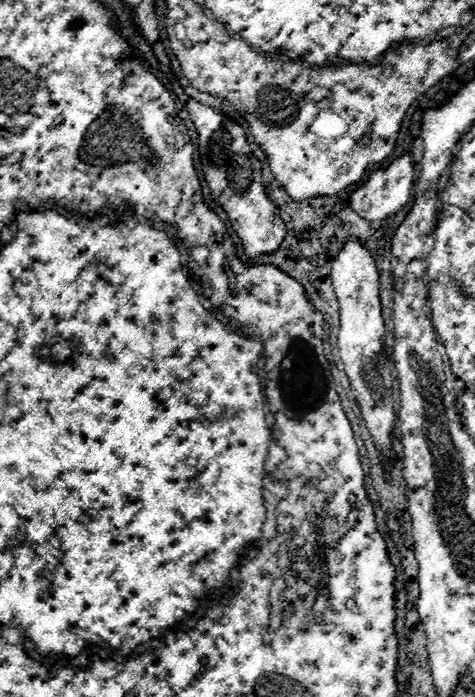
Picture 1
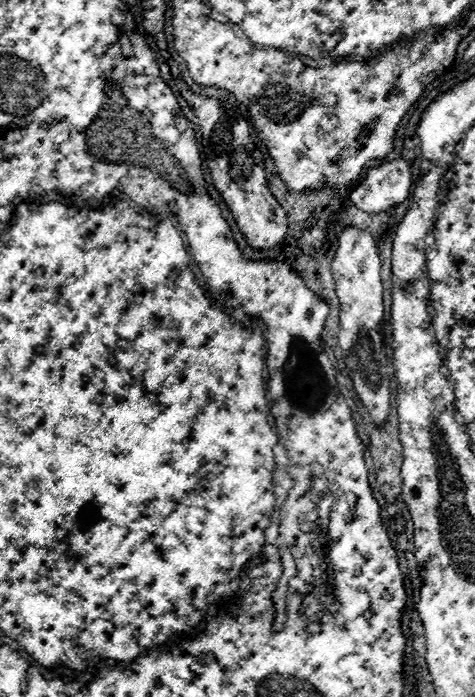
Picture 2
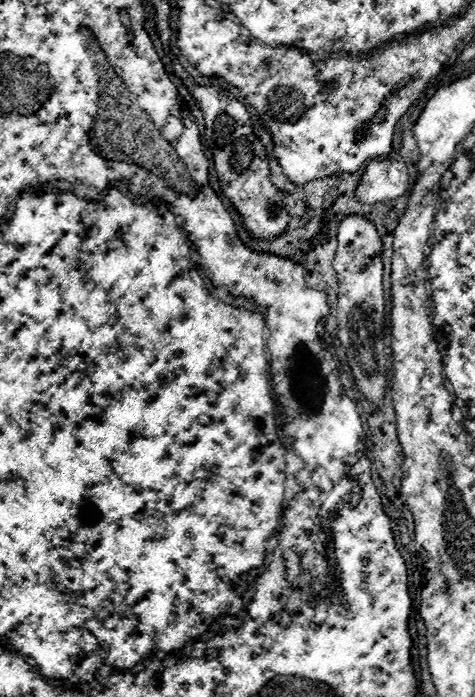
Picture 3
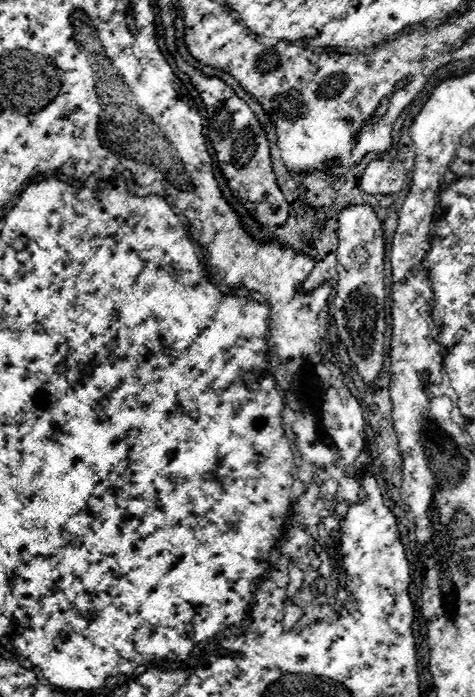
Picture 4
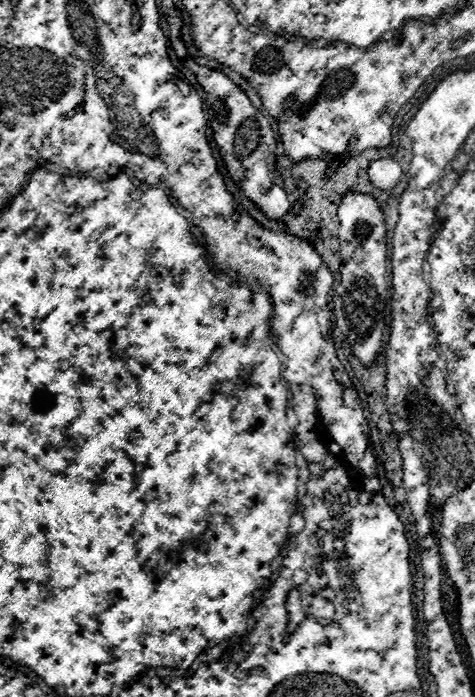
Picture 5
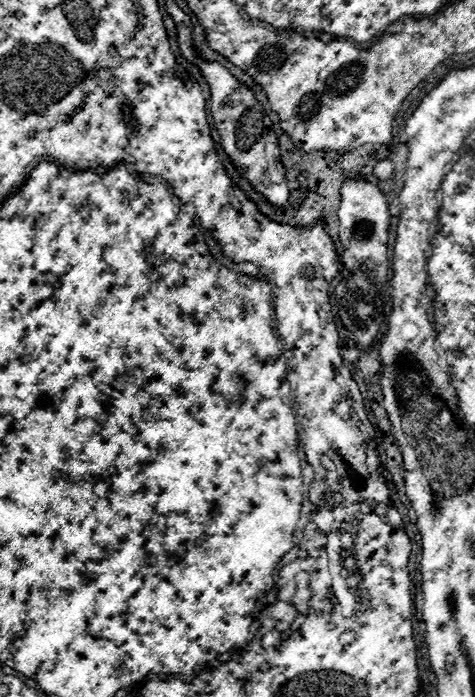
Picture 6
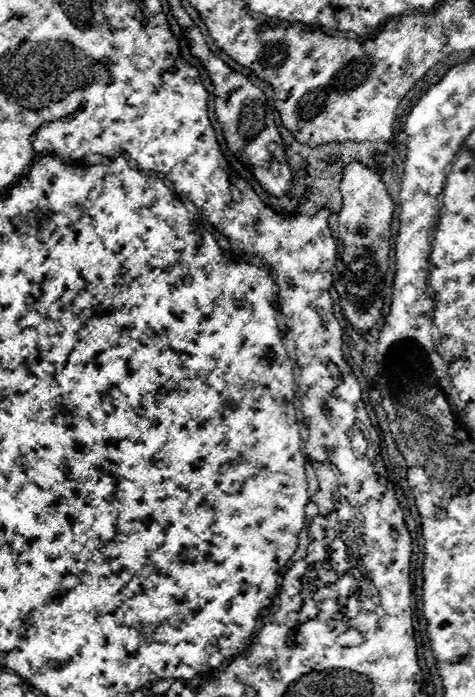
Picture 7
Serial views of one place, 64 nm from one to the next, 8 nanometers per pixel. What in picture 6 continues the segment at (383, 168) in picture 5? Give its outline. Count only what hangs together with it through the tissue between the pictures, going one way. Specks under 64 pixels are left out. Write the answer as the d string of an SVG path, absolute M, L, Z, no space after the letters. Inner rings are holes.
M384 160L384 162L376 164L376 168L374 168L374 176L378 180L388 180L388 178L392 178L392 174L394 174L394 164L390 160Z

